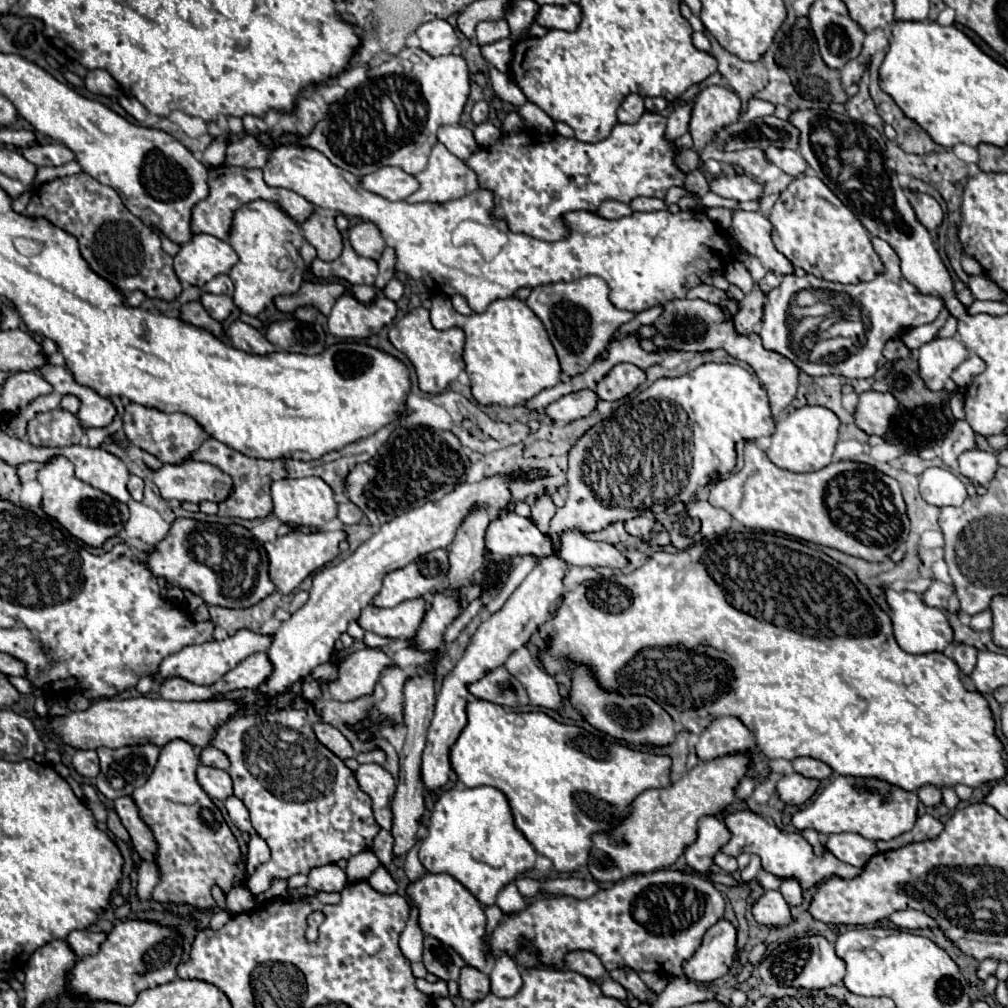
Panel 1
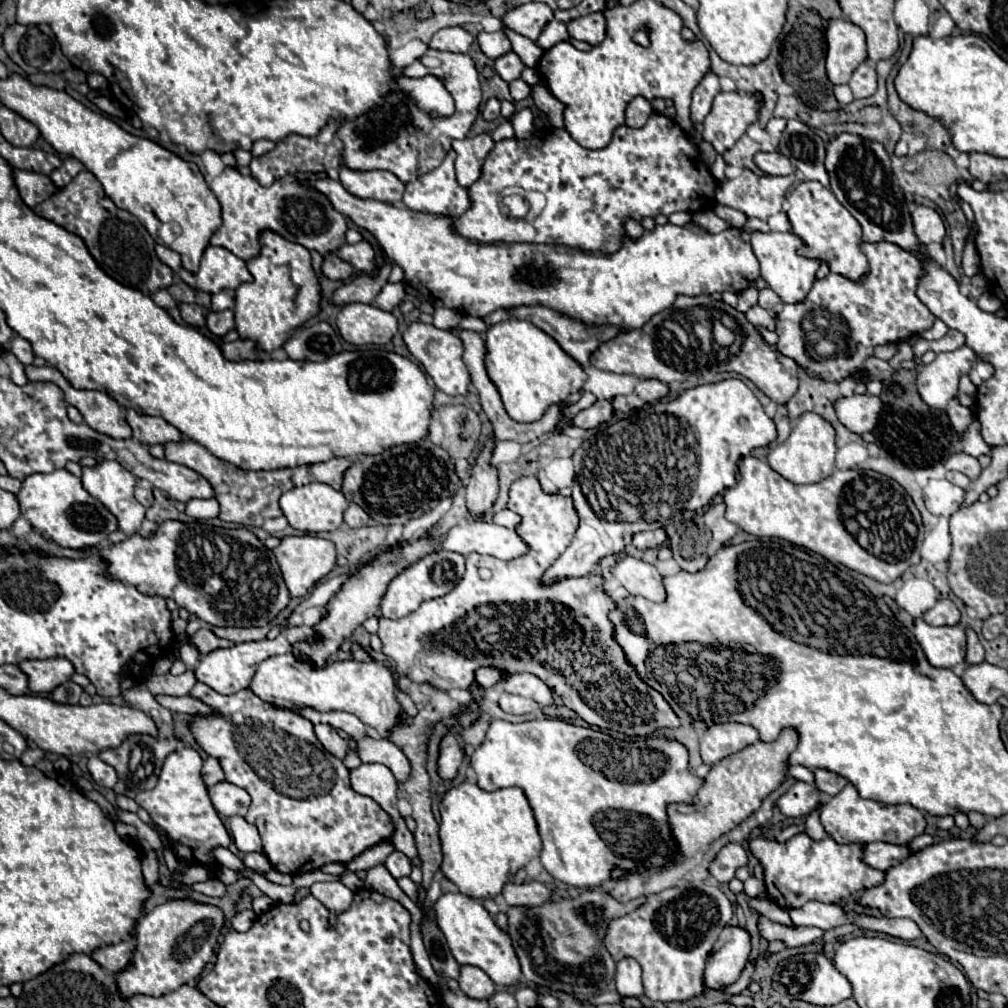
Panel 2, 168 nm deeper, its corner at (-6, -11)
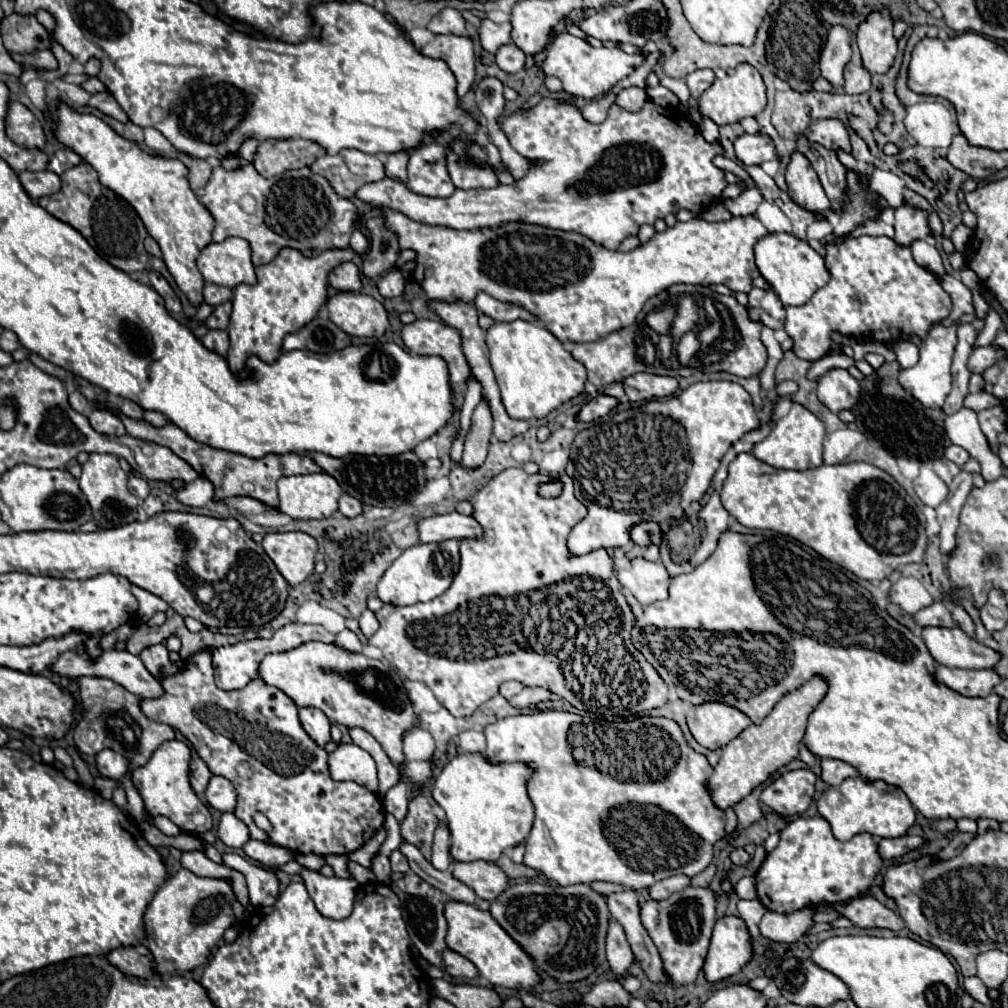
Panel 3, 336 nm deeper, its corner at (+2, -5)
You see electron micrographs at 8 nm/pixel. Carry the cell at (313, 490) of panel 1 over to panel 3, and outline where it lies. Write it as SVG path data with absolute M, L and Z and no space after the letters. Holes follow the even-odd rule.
M328 473L290 475L278 481L280 511L292 519L328 519L338 511L340 485Z

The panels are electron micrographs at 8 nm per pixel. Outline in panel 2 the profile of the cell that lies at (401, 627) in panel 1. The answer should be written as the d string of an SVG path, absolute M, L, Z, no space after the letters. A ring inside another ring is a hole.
M536 475L532 477L520 477L512 483L510 487L510 493L508 493L508 503L506 503L508 509L512 509L514 513L520 515L520 523L516 525L516 533L518 537L528 545L528 553L516 557L516 559L510 559L510 561L500 561L496 557L490 557L490 555L478 555L478 553L470 553L466 557L466 575L462 577L462 581L456 585L456 589L452 589L452 593L444 595L444 597L438 597L436 601L424 601L424 605L420 605L420 609L412 611L408 617L402 617L402 619L386 619L386 617L380 617L380 629L378 629L378 635L382 639L382 653L390 659L390 663L396 665L396 669L406 675L408 679L412 679L414 683L428 683L440 691L450 691L450 689L472 689L476 687L476 671L480 667L494 667L494 669L502 669L504 671L504 677L510 677L510 675L516 675L516 673L532 673L536 675L538 679L542 679L558 697L562 697L564 705L574 709L588 725L592 727L598 727L598 729L612 729L612 731L618 731L618 733L626 733L626 735L640 735L640 737L646 737L650 733L654 733L658 727L678 727L680 725L680 719L678 715L672 711L672 707L668 705L668 701L656 691L652 689L650 685L646 685L640 675L636 673L636 669L626 661L626 653L622 651L622 647L618 645L618 641L614 639L614 623L610 621L608 613L616 609L616 603L606 595L606 591L602 589L604 585L604 579L598 575L598 573L588 573L584 577L568 577L568 579L558 579L550 585L546 585L542 581L542 575L544 571L560 557L560 553L570 545L576 529L578 529L578 513L574 509L574 501L572 497L564 497L564 495L550 495L546 491L542 491L540 487L540 481Z

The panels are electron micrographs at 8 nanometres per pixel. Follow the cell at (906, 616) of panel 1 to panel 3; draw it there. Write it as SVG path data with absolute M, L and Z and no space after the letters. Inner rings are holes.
M922 627L922 639L936 663L946 667L990 669L998 661L996 651L966 637L960 627Z

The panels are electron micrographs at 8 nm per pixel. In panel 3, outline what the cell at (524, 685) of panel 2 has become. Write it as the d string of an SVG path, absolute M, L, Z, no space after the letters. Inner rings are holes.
M506 681L506 683L500 685L500 695L504 695L506 699L510 699L512 695L520 693L522 689L524 689L524 685L520 681Z

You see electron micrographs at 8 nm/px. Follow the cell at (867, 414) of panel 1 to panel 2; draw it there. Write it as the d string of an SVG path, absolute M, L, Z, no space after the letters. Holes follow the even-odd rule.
M868 393L840 397L838 401L834 401L834 411L844 427L860 435L876 427L876 417L880 413L880 399Z

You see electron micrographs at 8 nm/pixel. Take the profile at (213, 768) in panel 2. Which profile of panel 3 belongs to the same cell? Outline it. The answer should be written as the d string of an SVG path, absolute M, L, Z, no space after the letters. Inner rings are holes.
M194 755L194 759L190 761L190 783L192 783L192 789L194 789L198 795L204 793L210 777L212 777L212 773L210 773L208 765L206 765L198 755Z

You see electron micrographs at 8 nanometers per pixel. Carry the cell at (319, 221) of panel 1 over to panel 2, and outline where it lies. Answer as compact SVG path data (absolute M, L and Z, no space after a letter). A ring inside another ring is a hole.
M332 253L330 257L324 259L322 271L324 271L324 275L326 275L328 279L332 279L332 281L350 281L350 277L352 277L352 273L354 273L352 265L348 265L346 261L340 261L340 259L336 257L336 253Z

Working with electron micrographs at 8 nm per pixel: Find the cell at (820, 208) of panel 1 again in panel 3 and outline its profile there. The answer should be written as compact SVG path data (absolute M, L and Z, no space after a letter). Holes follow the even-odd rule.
M792 153L792 159L786 171L786 183L788 183L790 199L804 211L810 211L822 217L826 217L832 211L832 203L826 197L818 175L814 173L814 169L810 167L804 155Z

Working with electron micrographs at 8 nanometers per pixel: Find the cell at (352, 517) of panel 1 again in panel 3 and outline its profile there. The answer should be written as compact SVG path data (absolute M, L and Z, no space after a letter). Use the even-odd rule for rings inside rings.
M344 493L344 495L340 497L340 501L338 501L338 509L340 509L340 513L346 515L346 517L358 517L358 515L362 515L362 503L360 503L358 499L346 495L346 493Z

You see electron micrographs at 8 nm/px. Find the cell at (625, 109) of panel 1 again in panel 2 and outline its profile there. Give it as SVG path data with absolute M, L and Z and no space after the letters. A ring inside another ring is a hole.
M634 97L626 107L626 125L628 127L642 127L648 121L650 113L652 113L650 101L644 97Z

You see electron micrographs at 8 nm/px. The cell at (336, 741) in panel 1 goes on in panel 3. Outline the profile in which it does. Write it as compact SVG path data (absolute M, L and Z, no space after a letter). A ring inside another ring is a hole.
M314 707L300 709L300 721L302 721L302 727L306 729L306 733L320 747L324 747L330 741L330 721L320 709L314 709Z

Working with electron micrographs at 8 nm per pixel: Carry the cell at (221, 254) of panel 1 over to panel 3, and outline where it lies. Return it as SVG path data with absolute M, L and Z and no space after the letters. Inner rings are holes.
M228 237L222 243L210 243L200 251L196 265L206 283L224 285L230 289L240 283L256 283L250 247L238 237Z

